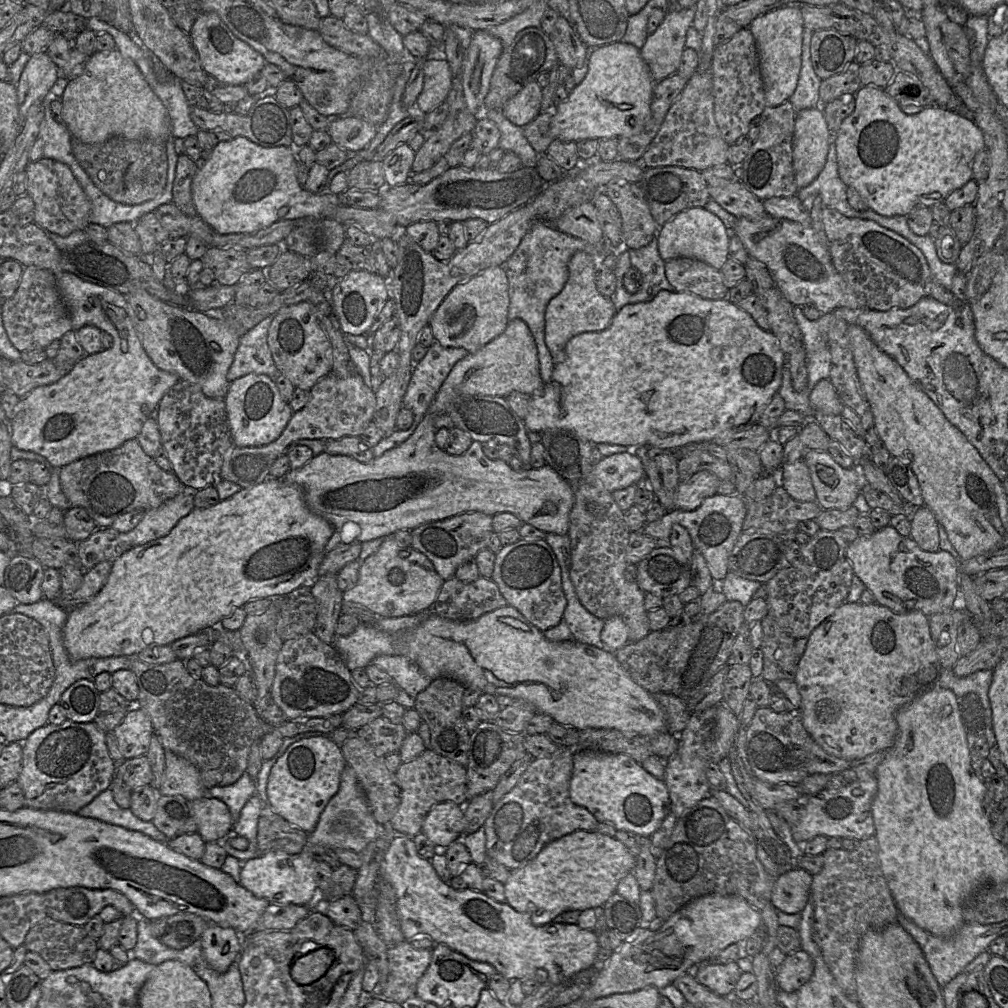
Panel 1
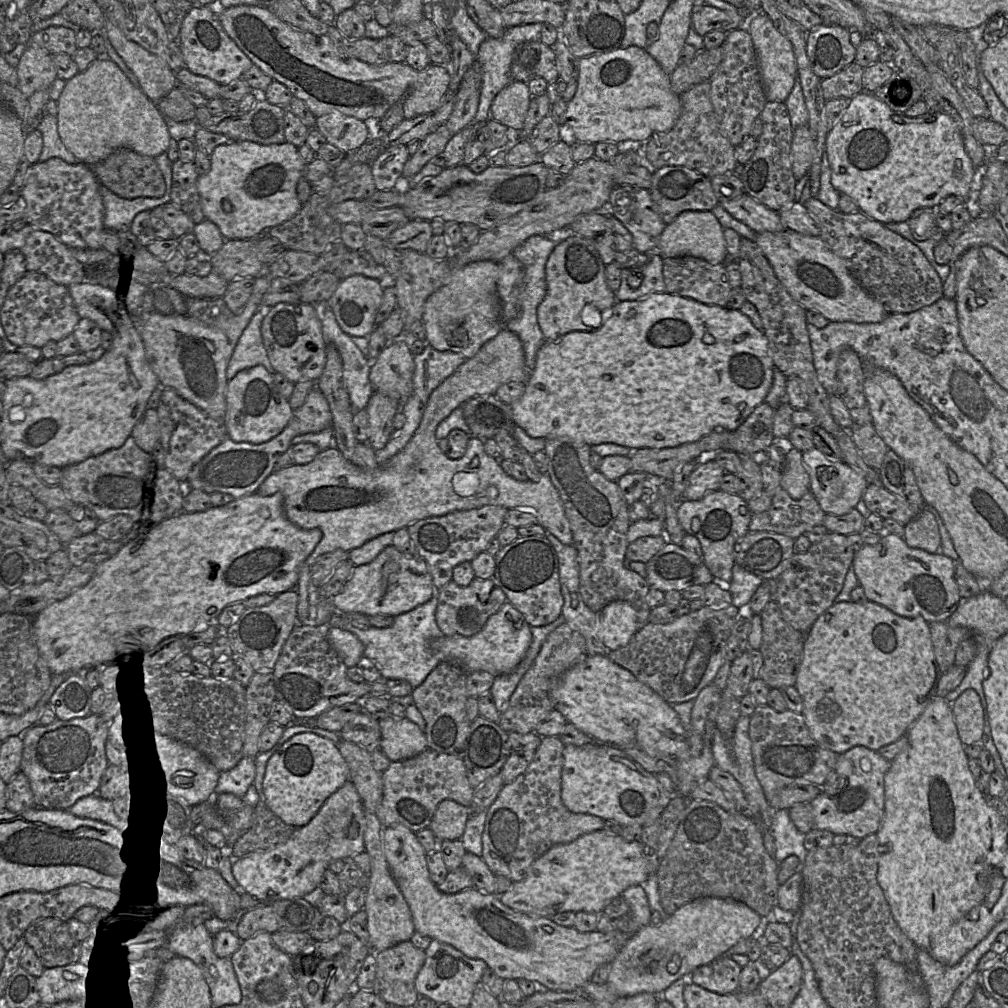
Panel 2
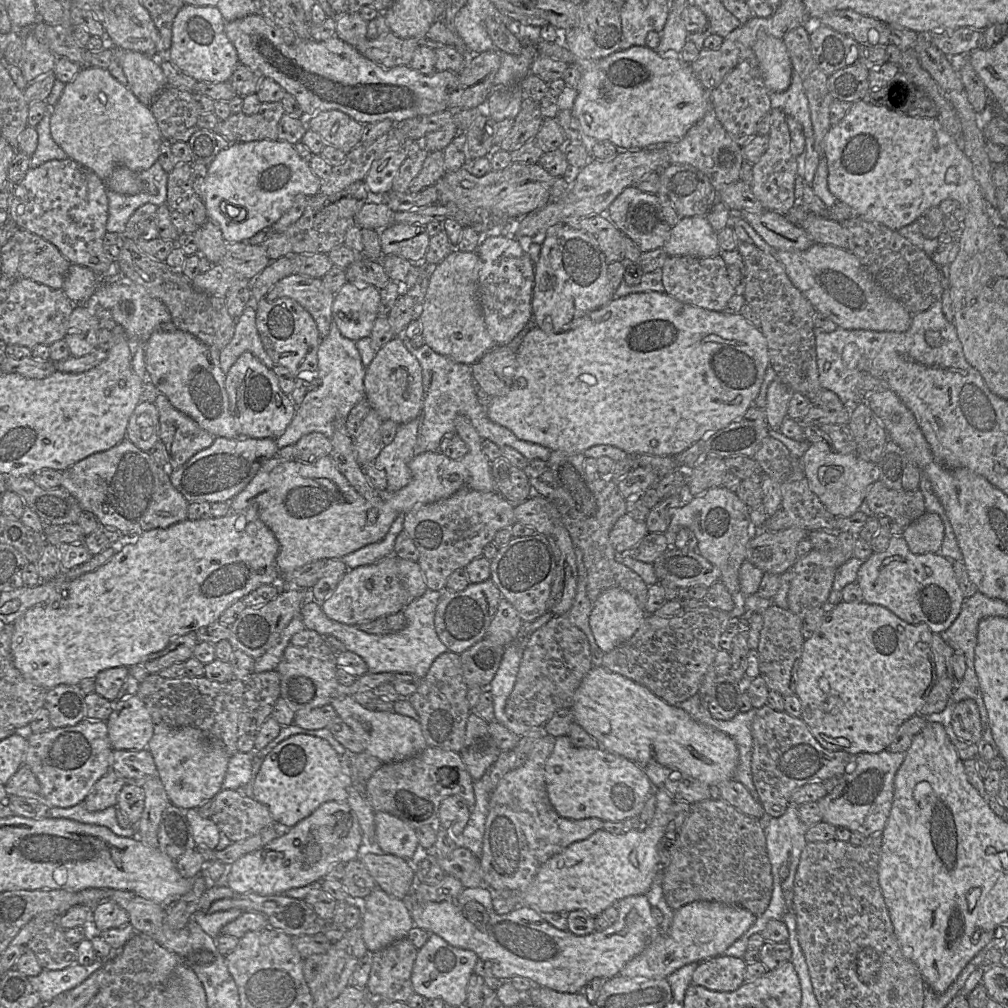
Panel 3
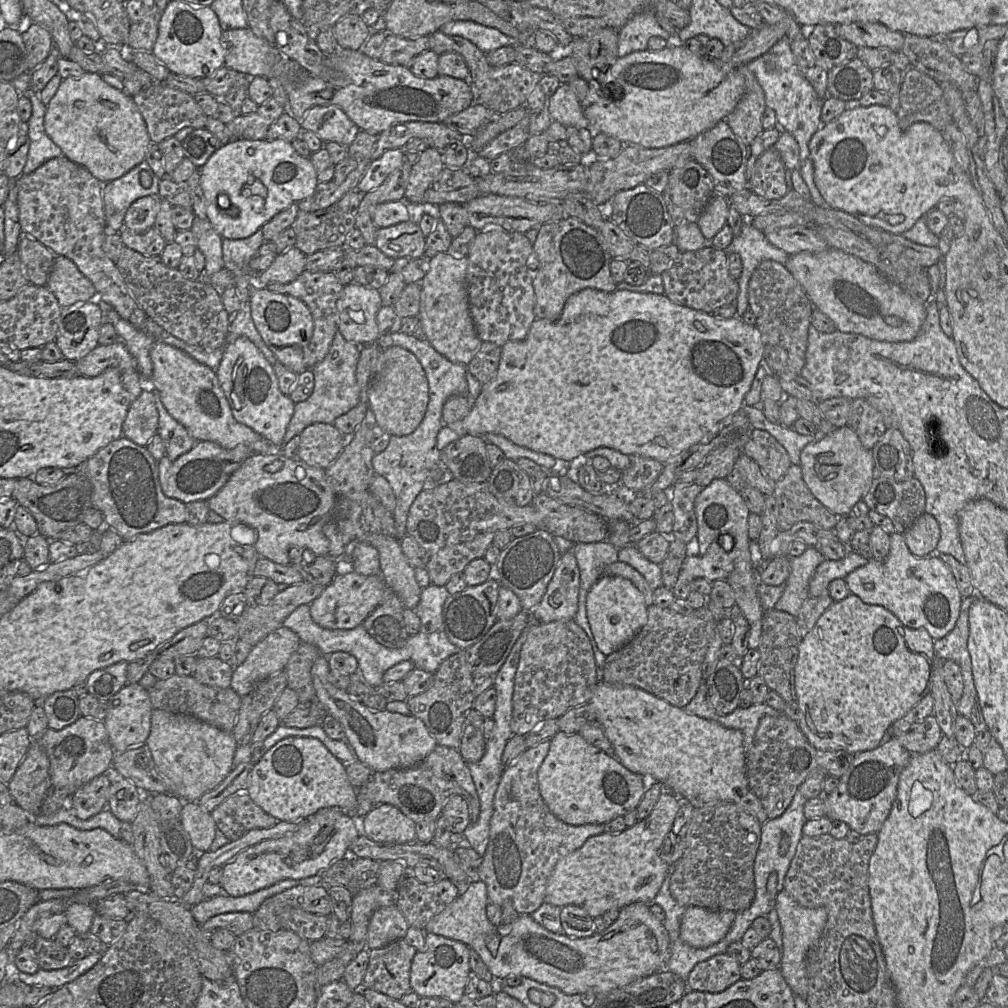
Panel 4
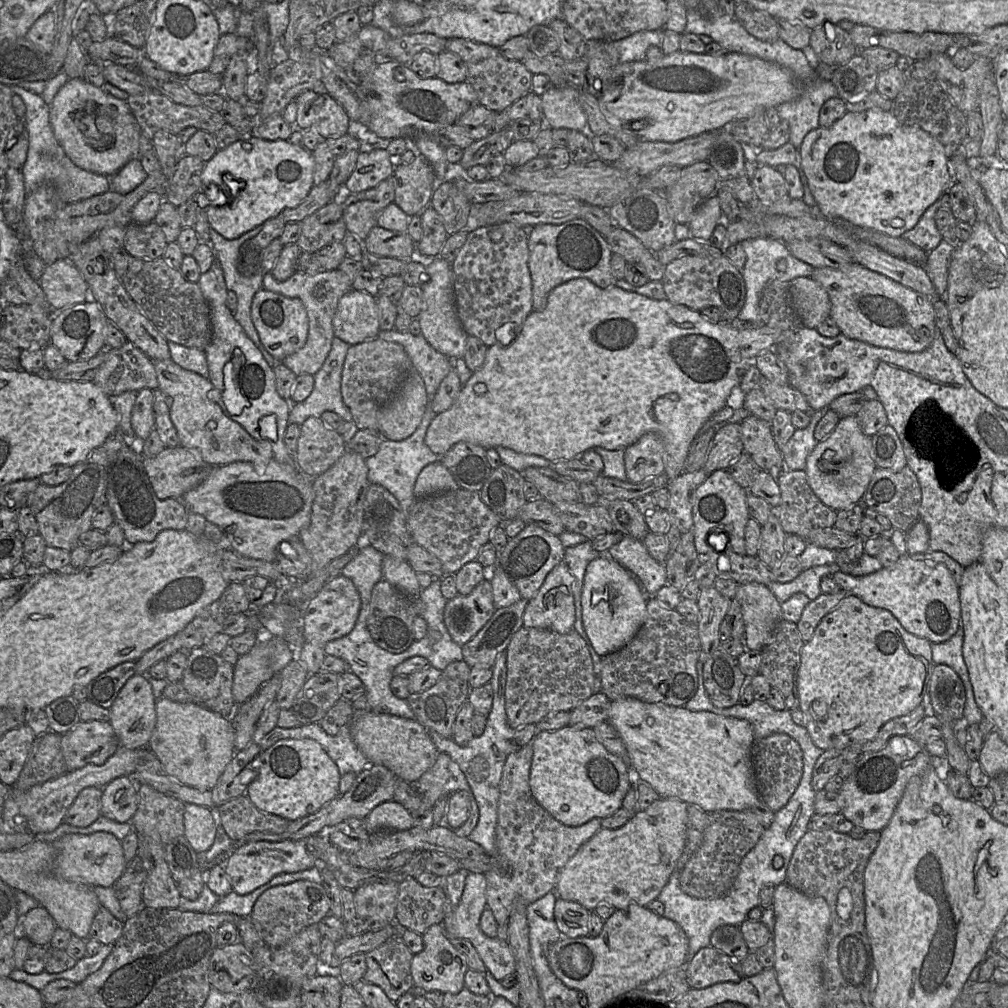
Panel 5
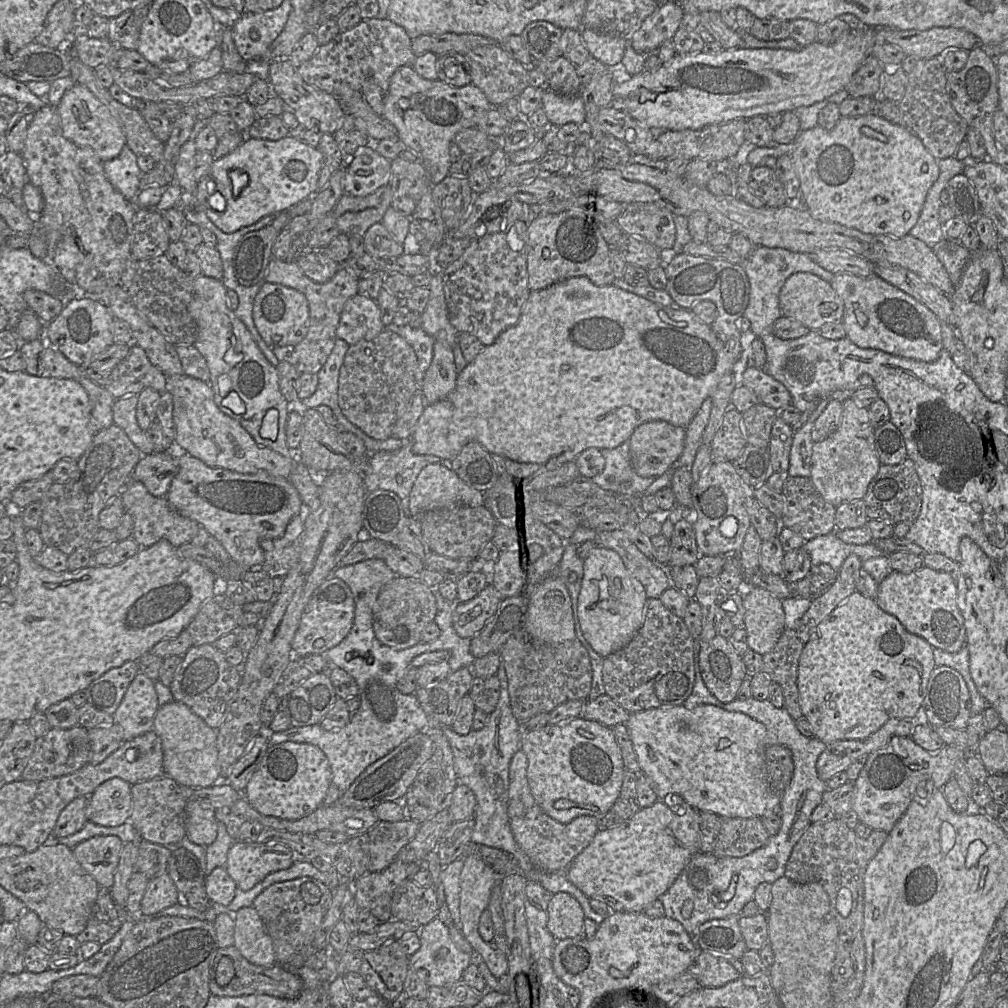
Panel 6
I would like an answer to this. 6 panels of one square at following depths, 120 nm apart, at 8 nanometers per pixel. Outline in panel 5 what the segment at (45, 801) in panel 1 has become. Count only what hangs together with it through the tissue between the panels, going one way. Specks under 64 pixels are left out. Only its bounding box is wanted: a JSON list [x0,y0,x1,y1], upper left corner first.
[61,721,120,771]

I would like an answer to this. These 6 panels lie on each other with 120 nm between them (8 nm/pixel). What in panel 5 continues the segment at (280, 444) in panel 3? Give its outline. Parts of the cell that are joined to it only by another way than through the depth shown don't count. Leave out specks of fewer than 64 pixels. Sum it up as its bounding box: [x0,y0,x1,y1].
[289,338,354,425]

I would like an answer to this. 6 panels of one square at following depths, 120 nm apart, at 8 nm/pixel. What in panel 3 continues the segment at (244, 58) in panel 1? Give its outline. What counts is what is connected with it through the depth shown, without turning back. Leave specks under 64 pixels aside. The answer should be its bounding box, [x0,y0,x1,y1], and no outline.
[165,4,239,82]

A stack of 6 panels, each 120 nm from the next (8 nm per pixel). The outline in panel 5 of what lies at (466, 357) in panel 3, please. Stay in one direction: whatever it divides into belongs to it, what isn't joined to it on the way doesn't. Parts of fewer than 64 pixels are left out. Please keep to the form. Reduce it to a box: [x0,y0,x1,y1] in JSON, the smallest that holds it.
[411,244,468,360]

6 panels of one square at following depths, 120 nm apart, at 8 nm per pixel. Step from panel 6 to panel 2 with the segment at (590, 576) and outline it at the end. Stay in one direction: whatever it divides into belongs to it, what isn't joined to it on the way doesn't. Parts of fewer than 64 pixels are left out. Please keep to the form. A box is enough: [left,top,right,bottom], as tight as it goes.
[599,601,637,651]

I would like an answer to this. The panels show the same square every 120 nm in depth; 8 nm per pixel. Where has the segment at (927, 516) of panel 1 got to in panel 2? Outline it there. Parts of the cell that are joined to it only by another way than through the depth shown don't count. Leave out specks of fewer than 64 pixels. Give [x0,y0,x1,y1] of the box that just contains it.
[904,508,941,554]

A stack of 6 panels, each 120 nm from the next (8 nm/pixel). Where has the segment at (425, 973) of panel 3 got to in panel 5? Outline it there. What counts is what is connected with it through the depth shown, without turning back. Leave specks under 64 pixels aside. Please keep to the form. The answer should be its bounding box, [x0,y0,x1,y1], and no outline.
[411,924,467,994]

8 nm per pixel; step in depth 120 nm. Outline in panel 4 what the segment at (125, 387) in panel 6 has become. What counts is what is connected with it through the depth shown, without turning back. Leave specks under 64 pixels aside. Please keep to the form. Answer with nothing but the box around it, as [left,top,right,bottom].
[75,341,136,377]

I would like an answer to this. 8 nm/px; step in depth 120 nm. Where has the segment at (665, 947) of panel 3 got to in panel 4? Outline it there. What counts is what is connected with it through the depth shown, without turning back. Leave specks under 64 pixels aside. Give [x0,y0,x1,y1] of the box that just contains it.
[680,906,736,948]

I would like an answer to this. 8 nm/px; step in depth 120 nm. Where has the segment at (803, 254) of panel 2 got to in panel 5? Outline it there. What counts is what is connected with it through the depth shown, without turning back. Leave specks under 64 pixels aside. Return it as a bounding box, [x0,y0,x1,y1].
[811,262,936,352]

